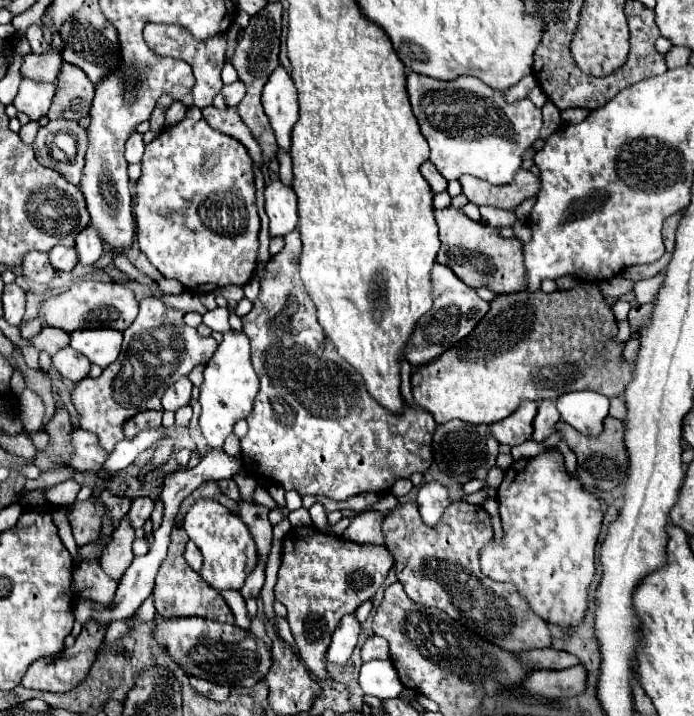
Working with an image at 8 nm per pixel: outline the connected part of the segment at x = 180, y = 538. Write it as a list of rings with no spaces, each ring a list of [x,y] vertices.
[[[174,529],[170,535],[170,547],[166,561],[160,565],[156,575],[156,585],[152,591],[154,607],[162,617],[204,617],[218,623],[234,623],[234,615],[226,601],[220,597],[216,589],[212,589],[202,577],[186,563],[184,549],[188,543],[188,535],[182,529]]]

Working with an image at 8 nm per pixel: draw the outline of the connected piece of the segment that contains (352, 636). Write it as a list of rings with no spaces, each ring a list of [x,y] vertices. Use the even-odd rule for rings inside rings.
[[[354,613],[344,615],[332,635],[330,647],[326,651],[326,661],[336,663],[336,665],[344,665],[356,647],[358,633],[360,633],[360,623],[356,621]]]

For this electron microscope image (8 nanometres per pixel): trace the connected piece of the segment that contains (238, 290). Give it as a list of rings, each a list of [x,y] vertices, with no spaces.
[[[220,287],[220,289],[216,289],[214,291],[214,295],[222,295],[222,297],[226,297],[228,301],[230,299],[236,299],[236,301],[240,301],[242,297],[244,297],[244,289],[242,287]]]

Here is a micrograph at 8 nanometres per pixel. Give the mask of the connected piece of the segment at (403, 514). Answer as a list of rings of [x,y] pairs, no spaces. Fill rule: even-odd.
[[[454,501],[436,527],[426,527],[416,503],[400,503],[384,515],[382,533],[384,545],[394,557],[396,577],[412,601],[438,607],[486,641],[496,637],[498,647],[504,651],[522,653],[550,647],[546,621],[530,611],[514,583],[498,583],[480,571],[480,551],[494,539],[490,515],[482,505]]]

